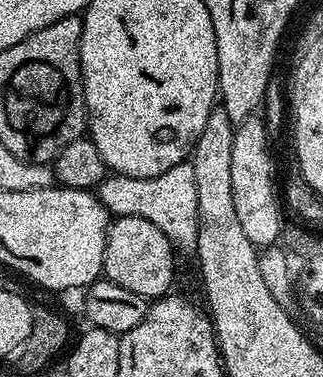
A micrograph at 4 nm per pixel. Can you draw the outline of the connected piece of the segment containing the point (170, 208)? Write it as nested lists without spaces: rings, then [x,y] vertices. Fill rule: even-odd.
[[[184,162],[168,169],[168,173],[160,173],[160,177],[141,179],[140,177],[128,177],[127,175],[107,174],[106,178],[96,189],[98,199],[110,212],[111,216],[138,216],[146,221],[152,221],[161,232],[169,237],[171,243],[179,250],[197,248],[199,227],[199,205],[197,204],[196,173],[192,173],[190,162]]]

